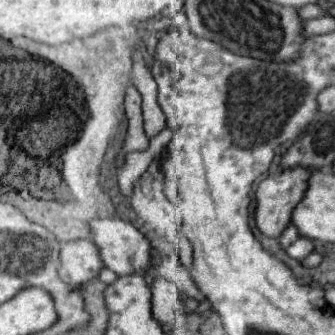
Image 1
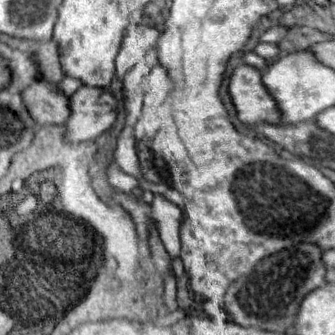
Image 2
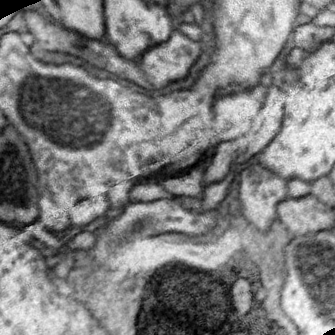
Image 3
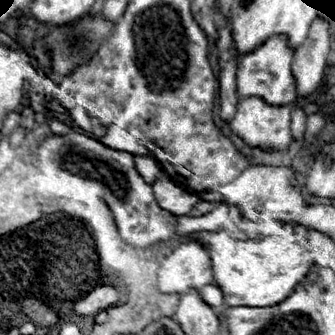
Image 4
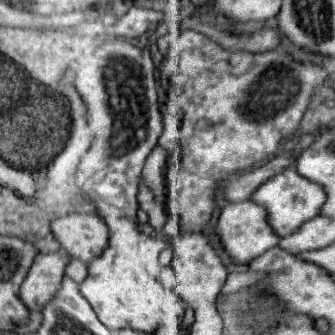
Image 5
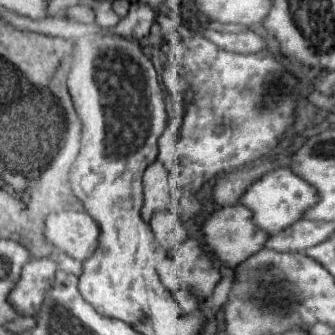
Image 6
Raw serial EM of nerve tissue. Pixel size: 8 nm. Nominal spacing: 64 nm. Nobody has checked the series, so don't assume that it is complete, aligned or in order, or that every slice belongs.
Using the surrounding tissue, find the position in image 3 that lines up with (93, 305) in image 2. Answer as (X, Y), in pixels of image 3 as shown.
(120, 316)

